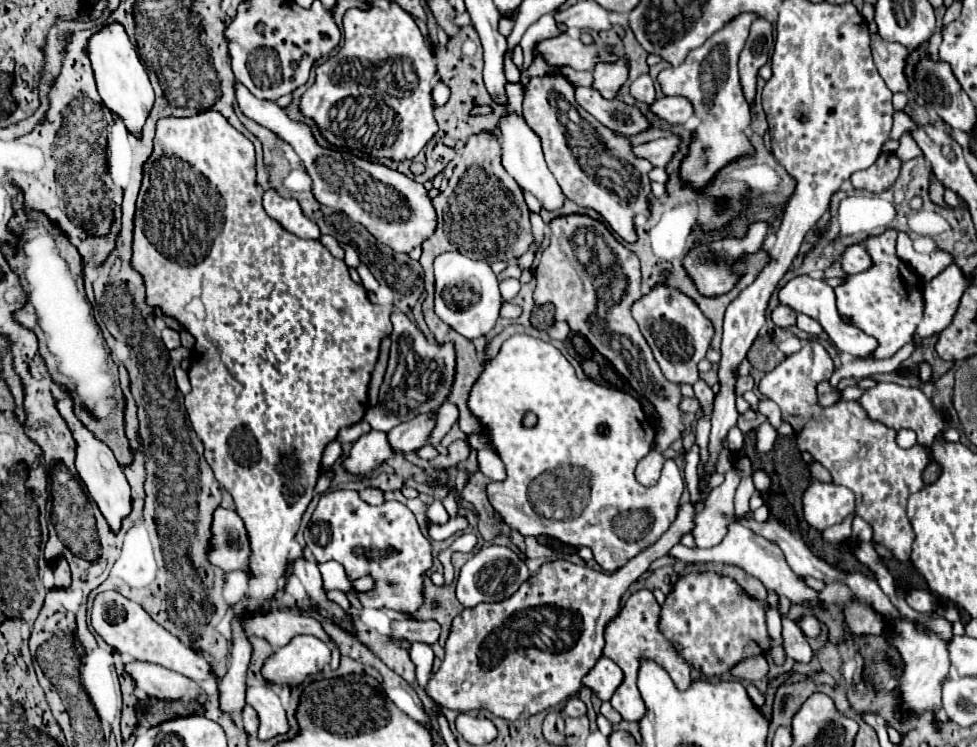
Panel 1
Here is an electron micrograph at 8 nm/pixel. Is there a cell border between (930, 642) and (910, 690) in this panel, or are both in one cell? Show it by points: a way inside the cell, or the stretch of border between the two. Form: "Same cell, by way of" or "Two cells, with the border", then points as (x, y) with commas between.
Same cell, by way of (925, 666)

